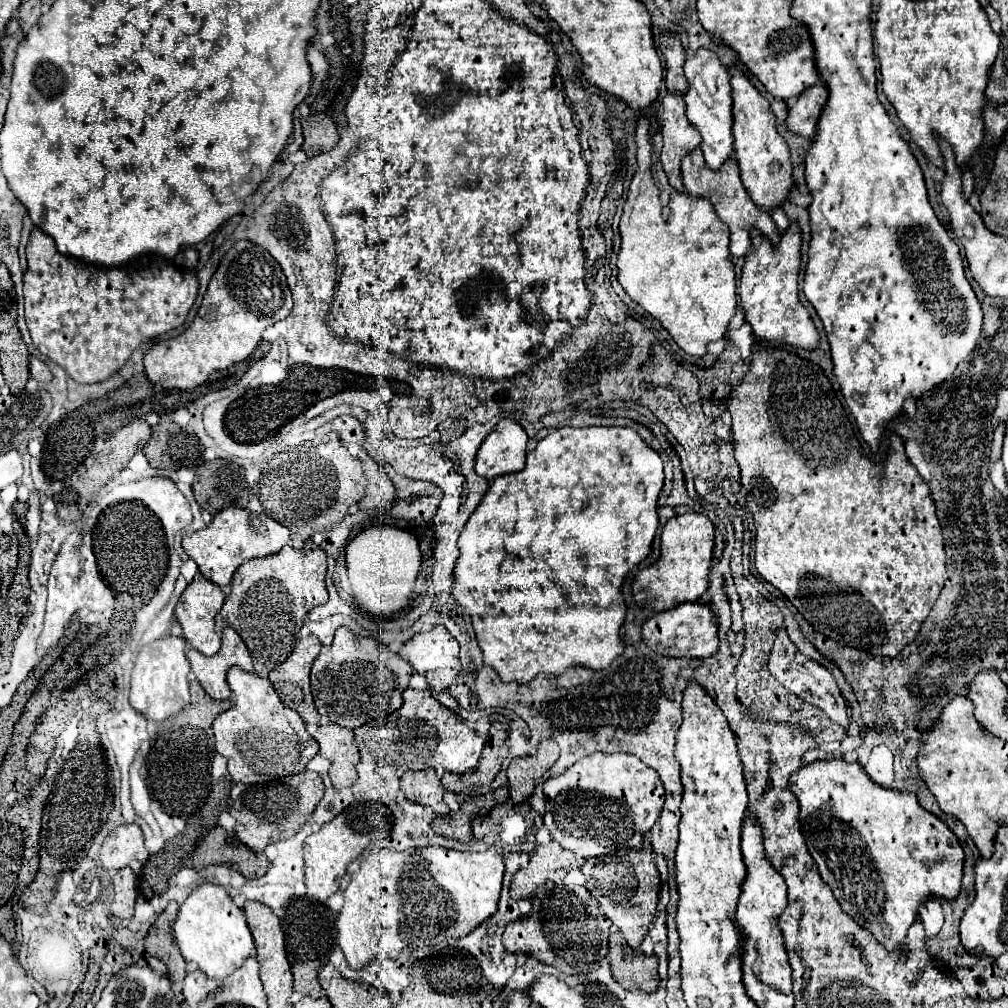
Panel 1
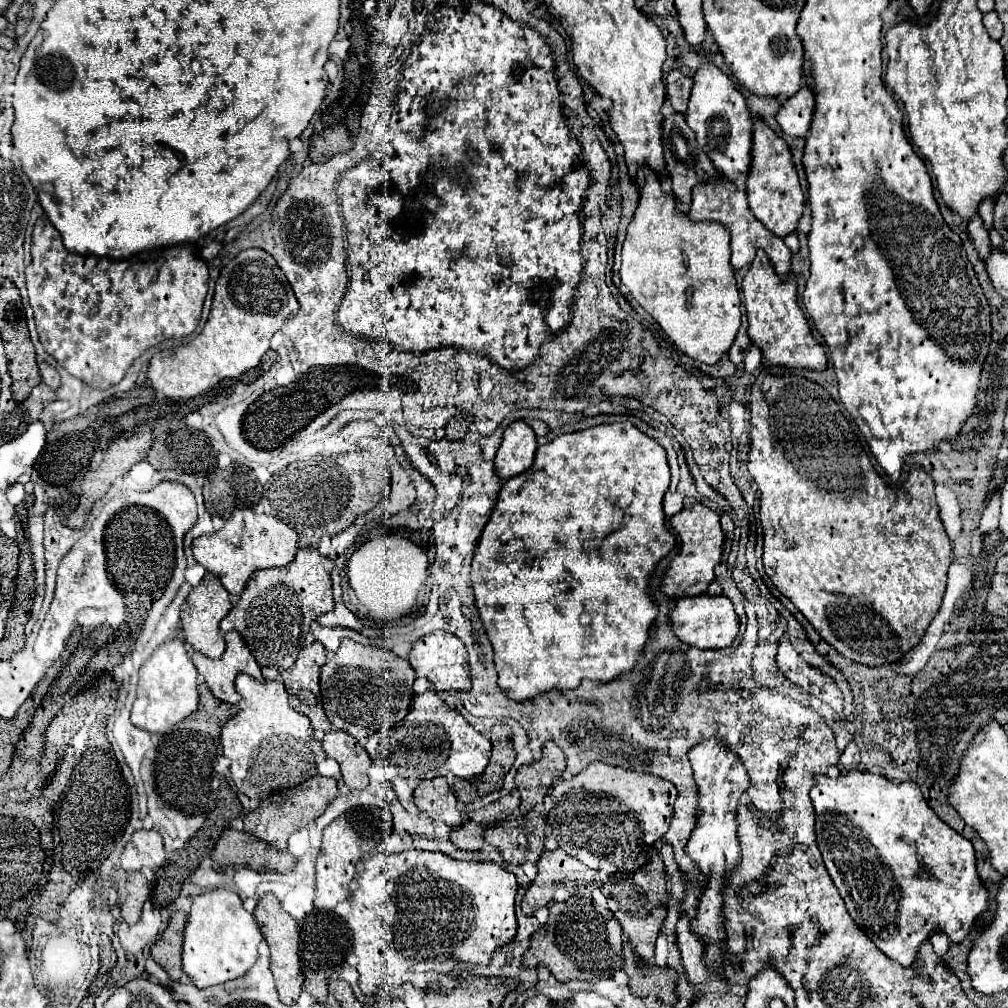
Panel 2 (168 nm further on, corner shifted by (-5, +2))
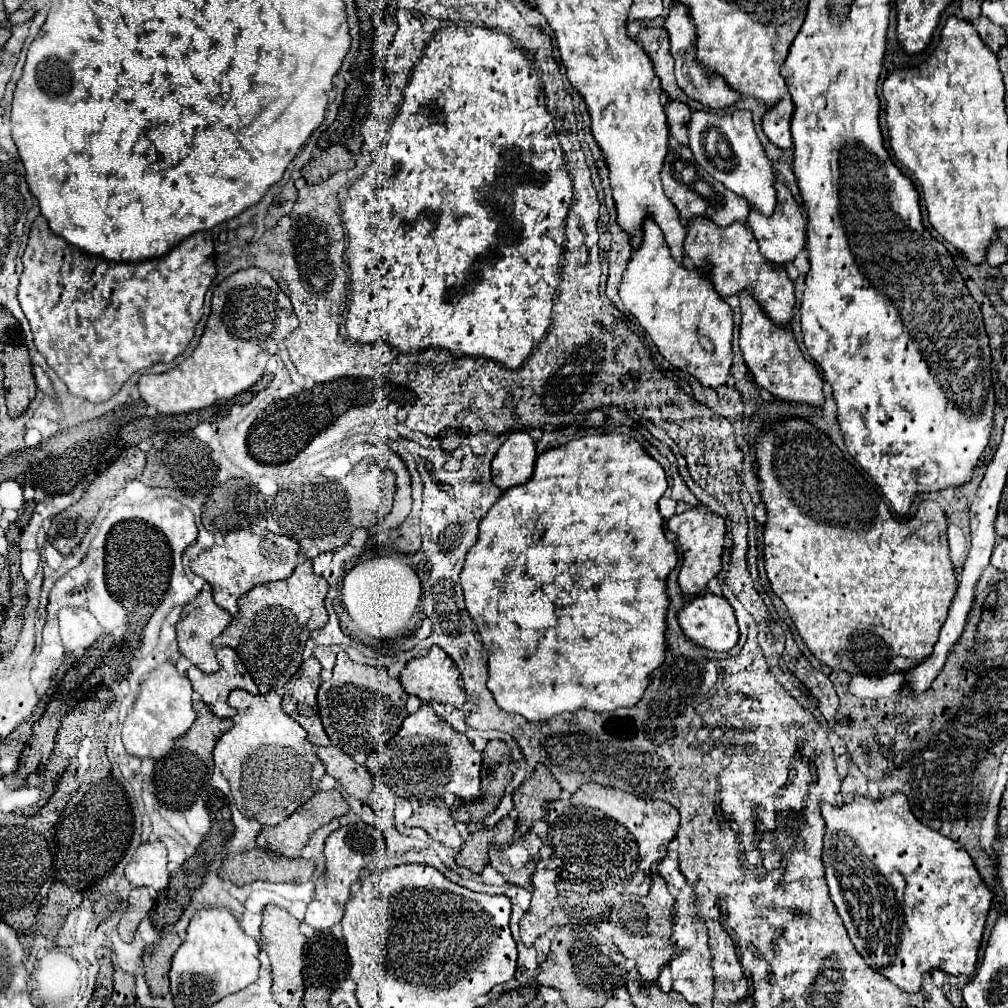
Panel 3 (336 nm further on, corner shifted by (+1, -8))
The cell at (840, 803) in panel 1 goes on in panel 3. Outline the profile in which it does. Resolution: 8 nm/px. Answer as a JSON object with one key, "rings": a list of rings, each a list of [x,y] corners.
{"rings":[[[901,793],[879,801],[855,797],[855,801],[841,807],[821,803],[819,809],[825,819],[821,859],[829,893],[865,963],[909,993],[921,989],[921,975],[931,969],[941,969],[951,975],[971,975],[977,965],[977,953],[993,895],[973,867],[969,853],[957,845],[957,841],[923,825]]]}

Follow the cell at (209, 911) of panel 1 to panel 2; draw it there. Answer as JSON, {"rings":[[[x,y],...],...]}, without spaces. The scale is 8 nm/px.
{"rings":[[[229,889],[207,891],[193,899],[183,941],[183,973],[199,989],[219,985],[245,975],[257,961],[257,945],[263,941],[259,925],[243,909],[237,893]]]}

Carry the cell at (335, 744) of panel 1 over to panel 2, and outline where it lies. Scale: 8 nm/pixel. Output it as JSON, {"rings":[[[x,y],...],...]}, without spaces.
{"rings":[[[345,731],[325,733],[323,749],[327,757],[341,765],[343,779],[351,789],[365,789],[369,785],[367,769],[371,767],[371,757],[355,737]]]}

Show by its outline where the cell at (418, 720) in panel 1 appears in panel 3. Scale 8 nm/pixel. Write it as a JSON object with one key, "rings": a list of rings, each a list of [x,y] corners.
{"rings":[[[423,703],[417,713],[407,715],[401,729],[393,735],[389,743],[385,743],[385,783],[395,795],[401,797],[415,795],[417,799],[433,799],[443,797],[445,793],[453,793],[463,801],[473,801],[481,797],[481,765],[483,755],[473,749],[471,741],[465,735],[453,731],[451,725],[441,721],[429,703]]]}

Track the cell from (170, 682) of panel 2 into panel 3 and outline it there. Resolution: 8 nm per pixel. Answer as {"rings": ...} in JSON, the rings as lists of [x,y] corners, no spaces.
{"rings":[[[171,661],[159,665],[143,683],[141,693],[123,723],[123,745],[131,755],[139,757],[163,757],[173,741],[183,735],[195,721],[193,701],[191,701],[191,683],[185,675],[179,675]]]}

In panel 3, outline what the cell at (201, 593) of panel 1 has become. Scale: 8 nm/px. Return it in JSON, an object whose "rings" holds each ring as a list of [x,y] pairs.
{"rings":[[[205,583],[203,589],[201,589],[201,593],[195,597],[195,601],[191,601],[189,605],[183,607],[181,619],[177,621],[177,643],[179,643],[181,655],[187,657],[189,661],[193,661],[193,665],[197,665],[201,671],[215,673],[219,669],[219,663],[217,663],[217,657],[215,657],[213,639],[229,623],[231,623],[231,615],[213,601],[213,589],[211,589],[209,583]]]}

